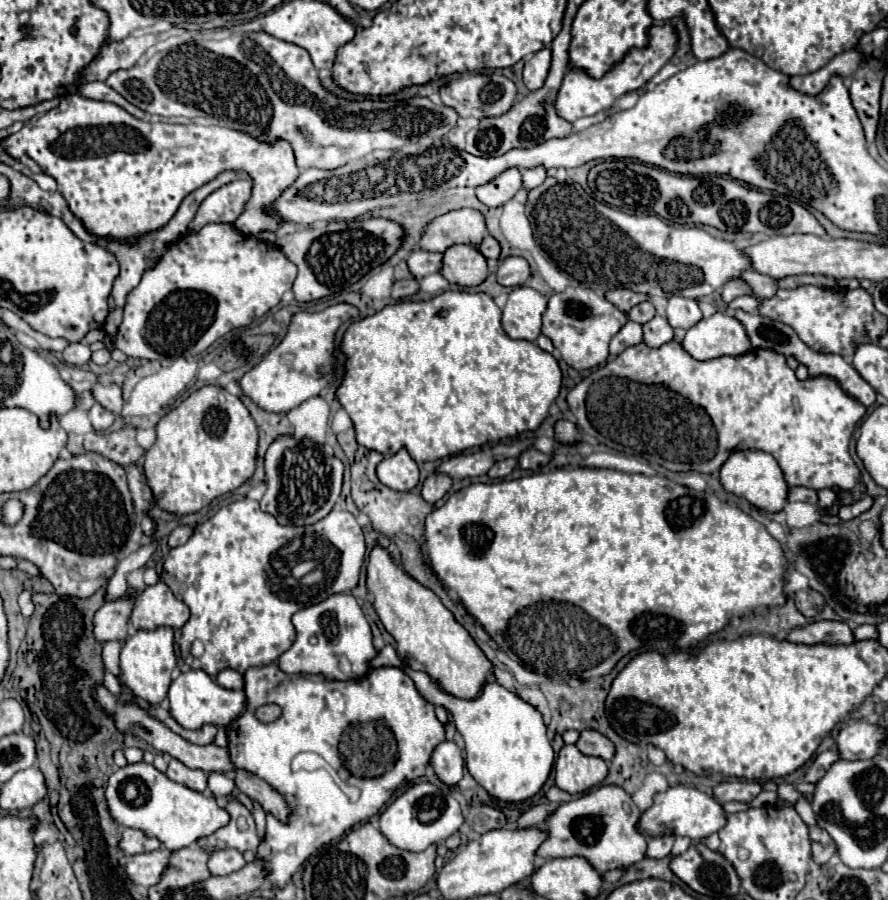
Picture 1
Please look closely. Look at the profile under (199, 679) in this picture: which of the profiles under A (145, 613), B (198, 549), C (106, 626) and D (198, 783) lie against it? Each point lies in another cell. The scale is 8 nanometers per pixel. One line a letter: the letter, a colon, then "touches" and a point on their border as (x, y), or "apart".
A: apart
B: touches (203, 671)
C: apart
D: apart

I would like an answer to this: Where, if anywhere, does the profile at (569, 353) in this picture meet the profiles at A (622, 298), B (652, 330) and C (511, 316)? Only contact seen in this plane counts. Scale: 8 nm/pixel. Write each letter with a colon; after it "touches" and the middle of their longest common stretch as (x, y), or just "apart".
A: touches (613, 304)
B: apart
C: touches (542, 314)

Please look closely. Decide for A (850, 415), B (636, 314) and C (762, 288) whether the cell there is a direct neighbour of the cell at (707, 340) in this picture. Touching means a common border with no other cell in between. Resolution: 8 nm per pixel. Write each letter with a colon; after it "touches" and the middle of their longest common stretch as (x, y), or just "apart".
A: touches (714, 357)
B: apart
C: apart

